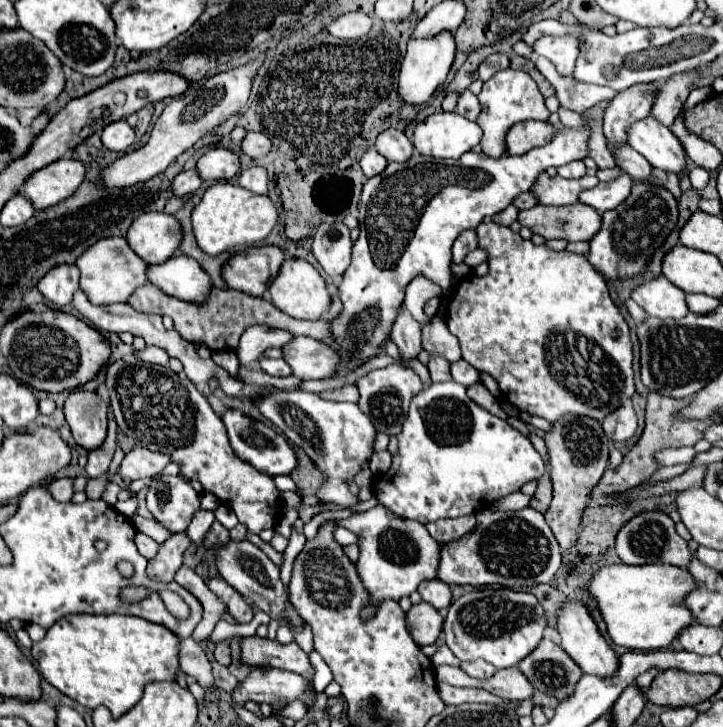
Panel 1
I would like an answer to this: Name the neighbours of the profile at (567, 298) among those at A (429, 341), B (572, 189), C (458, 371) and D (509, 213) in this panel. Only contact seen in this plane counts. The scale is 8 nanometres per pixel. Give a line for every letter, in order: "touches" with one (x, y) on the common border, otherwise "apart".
A: touches (454, 336)
B: apart
C: touches (471, 365)
D: touches (499, 224)

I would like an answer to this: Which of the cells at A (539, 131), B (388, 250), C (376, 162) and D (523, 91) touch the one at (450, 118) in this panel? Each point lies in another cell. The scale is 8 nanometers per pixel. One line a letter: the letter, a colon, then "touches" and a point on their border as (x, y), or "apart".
A: apart
B: touches (442, 157)
C: apart
D: touches (481, 129)

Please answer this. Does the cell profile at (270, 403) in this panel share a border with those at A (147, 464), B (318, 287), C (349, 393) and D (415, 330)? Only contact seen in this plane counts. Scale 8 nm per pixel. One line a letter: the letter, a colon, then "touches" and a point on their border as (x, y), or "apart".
A: apart
B: apart
C: touches (335, 401)
D: apart

